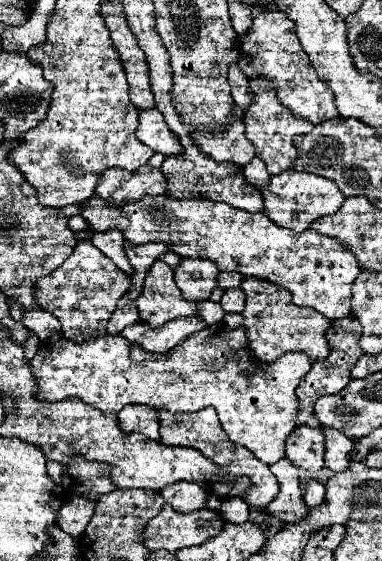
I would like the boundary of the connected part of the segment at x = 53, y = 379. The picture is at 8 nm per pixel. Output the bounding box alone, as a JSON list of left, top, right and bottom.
[30,324,310,464]

